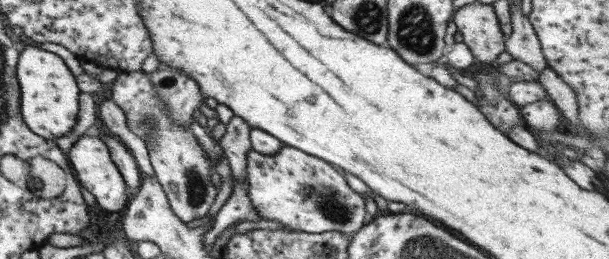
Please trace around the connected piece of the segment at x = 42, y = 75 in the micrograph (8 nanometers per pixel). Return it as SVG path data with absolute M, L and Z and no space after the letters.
M32 45L25 46L18 57L18 82L20 86L20 110L22 119L28 124L28 129L36 132L38 136L46 140L58 140L68 136L78 122L80 89L74 74L62 58L52 52L40 49Z

